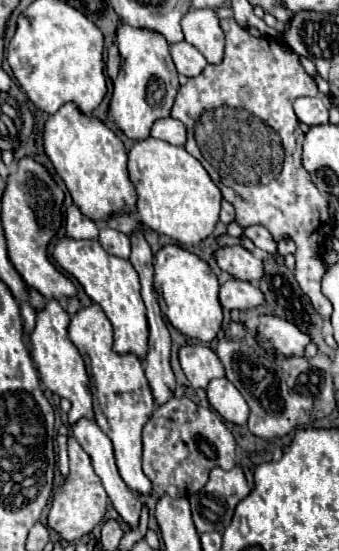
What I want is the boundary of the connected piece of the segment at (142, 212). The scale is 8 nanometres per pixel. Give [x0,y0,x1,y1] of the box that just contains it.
[128,138,222,246]

